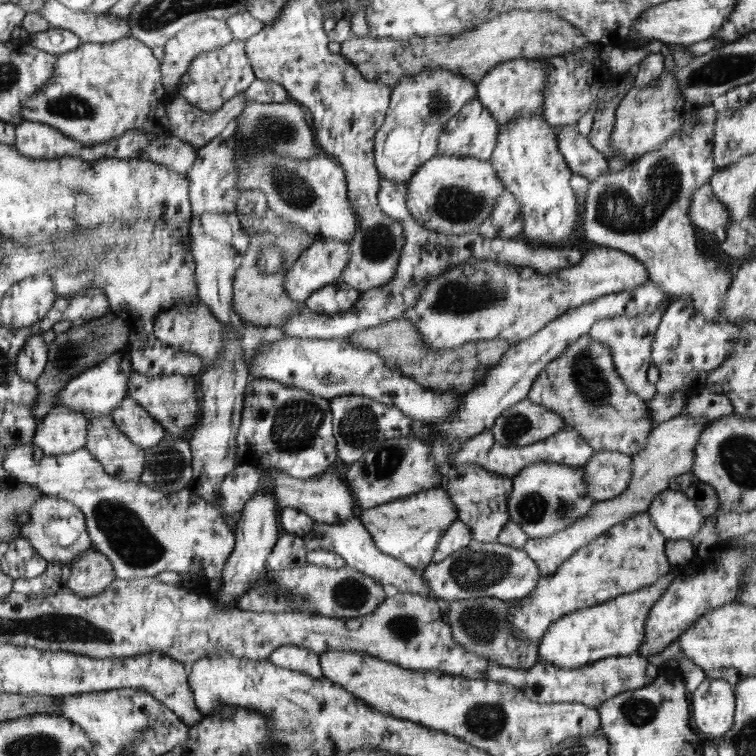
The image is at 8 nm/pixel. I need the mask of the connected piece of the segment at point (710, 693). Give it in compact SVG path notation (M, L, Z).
M710 679L704 681L692 693L692 719L698 732L708 741L717 741L733 728L735 716L735 685L722 679Z

